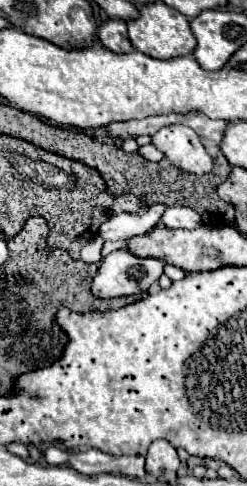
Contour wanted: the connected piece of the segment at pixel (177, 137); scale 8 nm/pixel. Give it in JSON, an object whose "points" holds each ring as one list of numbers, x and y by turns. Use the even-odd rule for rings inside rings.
{"points":[[165,126,151,136,151,144,179,170,211,170,213,166,213,158,205,152,199,136,187,126]]}

